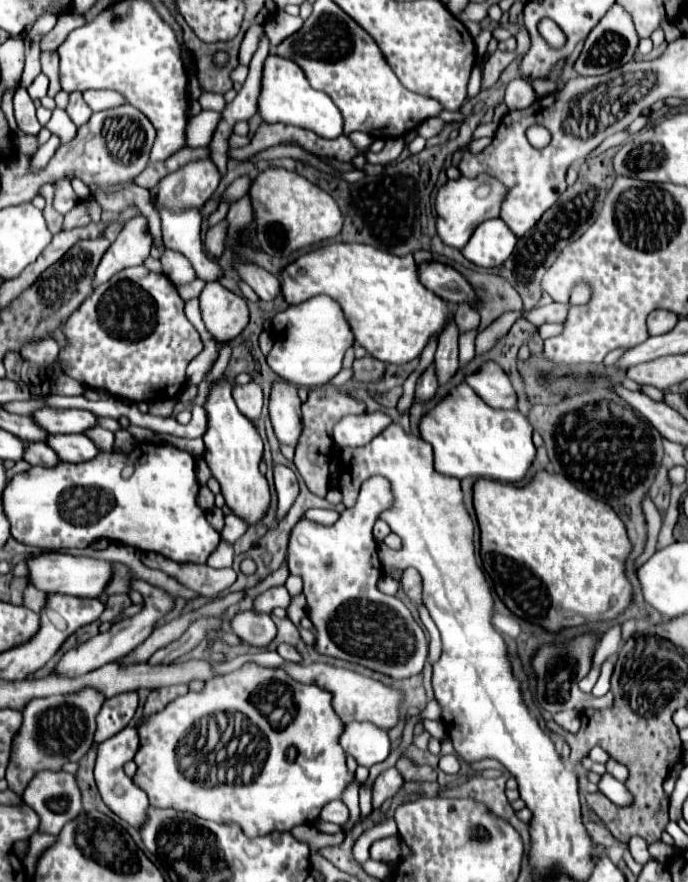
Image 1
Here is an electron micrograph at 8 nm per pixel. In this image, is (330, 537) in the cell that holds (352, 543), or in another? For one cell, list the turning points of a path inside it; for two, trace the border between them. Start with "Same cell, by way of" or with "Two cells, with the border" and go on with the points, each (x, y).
Same cell, by way of (340, 543)

